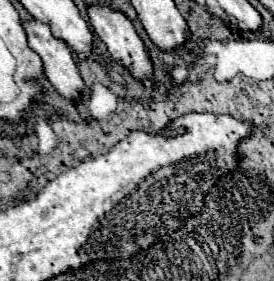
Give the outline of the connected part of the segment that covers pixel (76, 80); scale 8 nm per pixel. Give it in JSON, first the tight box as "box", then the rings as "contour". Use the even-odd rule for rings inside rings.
{"box":[23,20,83,100],"contour":[[[25,20],[23,30],[27,34],[29,46],[41,56],[45,76],[51,82],[51,86],[65,98],[77,100],[79,90],[83,88],[83,80],[79,76],[77,64],[73,60],[73,52],[65,44],[65,40],[59,40],[53,36],[51,26],[43,24],[39,20]]]}

